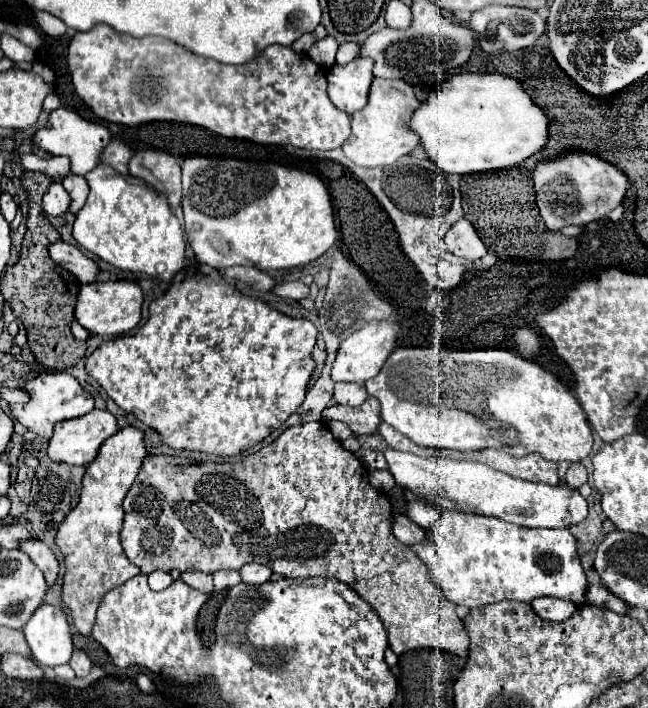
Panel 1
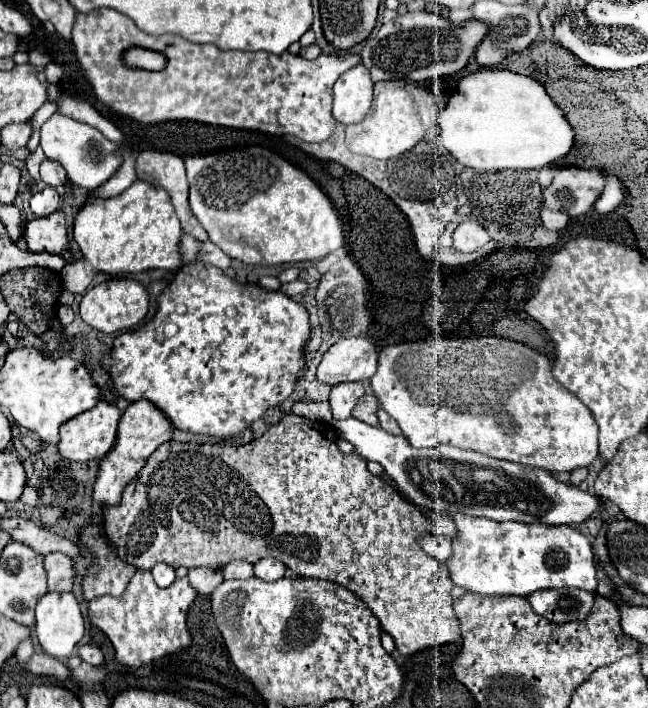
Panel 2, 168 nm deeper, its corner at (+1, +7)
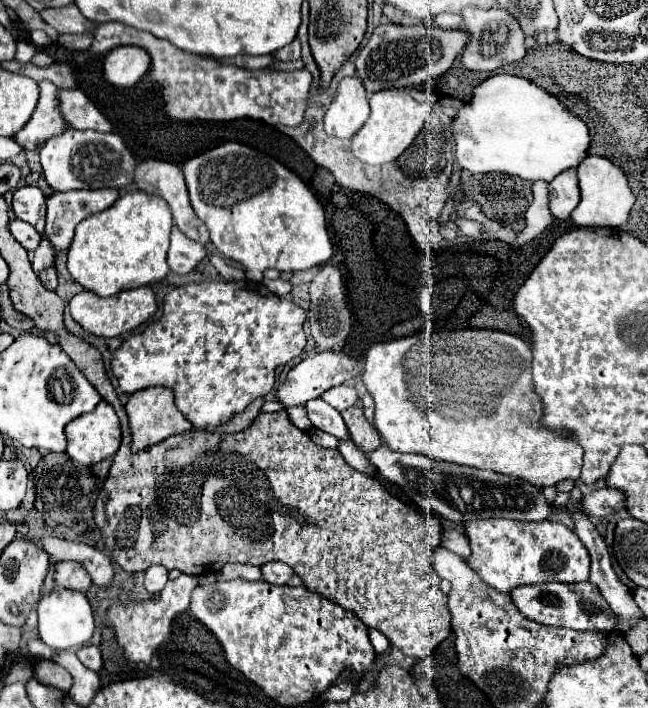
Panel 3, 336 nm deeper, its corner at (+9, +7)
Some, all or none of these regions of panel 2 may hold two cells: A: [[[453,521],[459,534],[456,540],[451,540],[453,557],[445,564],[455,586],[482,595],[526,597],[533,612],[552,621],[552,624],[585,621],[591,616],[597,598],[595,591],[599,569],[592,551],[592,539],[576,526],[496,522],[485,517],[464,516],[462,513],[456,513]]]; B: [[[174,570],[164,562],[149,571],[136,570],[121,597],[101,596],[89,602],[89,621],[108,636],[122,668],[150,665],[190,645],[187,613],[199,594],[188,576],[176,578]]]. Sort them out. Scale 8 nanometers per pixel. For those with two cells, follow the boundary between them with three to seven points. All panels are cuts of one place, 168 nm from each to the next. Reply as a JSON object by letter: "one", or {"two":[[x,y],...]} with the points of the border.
{"A":{"two":[[594,592],[590,589],[577,587],[540,588],[534,590],[526,597]]},"B":{"two":[[151,570],[152,579],[161,587],[168,586],[176,578]]}}

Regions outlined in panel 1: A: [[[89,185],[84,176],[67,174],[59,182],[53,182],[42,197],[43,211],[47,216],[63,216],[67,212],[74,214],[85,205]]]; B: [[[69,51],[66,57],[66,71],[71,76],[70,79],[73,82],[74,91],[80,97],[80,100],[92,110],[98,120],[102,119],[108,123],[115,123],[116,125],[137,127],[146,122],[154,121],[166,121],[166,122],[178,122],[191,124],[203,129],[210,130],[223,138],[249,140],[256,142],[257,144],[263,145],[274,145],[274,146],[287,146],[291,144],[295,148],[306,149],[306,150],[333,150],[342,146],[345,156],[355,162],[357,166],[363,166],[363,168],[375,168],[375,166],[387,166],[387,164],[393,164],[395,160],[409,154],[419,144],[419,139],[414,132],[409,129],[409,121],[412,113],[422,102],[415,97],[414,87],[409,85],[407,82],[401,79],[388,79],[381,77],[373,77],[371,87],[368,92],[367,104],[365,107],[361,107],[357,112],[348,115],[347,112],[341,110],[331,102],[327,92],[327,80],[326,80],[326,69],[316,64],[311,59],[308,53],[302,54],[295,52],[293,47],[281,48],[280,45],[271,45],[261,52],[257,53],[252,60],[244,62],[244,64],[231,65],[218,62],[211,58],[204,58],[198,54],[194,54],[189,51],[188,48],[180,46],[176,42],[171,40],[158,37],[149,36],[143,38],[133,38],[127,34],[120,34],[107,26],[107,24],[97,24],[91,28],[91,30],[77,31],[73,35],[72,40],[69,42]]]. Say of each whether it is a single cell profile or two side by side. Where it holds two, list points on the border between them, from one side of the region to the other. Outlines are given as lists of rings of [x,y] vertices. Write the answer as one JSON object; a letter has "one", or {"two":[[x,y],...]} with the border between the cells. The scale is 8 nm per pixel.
{"A":{"two":[[60,180],[71,200],[69,211]]},"B":{"two":[[351,115],[351,131],[342,145]]}}

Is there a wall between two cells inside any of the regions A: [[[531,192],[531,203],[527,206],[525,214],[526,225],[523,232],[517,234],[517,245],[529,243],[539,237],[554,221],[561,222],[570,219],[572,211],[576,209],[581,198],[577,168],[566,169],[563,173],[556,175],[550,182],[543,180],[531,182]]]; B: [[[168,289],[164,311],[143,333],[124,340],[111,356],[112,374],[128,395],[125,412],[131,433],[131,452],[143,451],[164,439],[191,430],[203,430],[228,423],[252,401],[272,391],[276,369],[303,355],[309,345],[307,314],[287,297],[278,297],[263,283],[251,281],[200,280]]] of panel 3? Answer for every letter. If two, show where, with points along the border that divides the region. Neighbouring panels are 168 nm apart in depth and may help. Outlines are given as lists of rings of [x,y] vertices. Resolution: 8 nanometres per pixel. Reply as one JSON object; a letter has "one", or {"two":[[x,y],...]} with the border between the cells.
{"A":{"two":[[549,182],[548,207],[554,220]]},"B":{"two":[[128,396],[149,386],[166,387],[173,395],[176,408],[193,429]]}}

